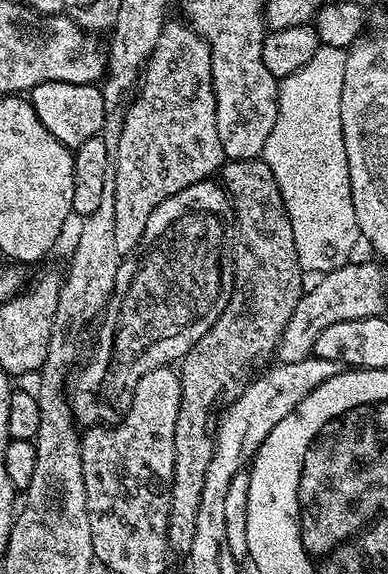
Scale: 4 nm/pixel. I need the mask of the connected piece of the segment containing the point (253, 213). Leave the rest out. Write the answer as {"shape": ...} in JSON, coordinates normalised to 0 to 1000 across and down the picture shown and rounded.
{"shape":[[[678,279],[611,282],[580,280],[572,291],[572,322],[588,333],[603,368],[603,436],[608,429],[608,486],[593,491],[588,528],[572,551],[552,557],[541,578],[490,606],[459,631],[469,697],[459,711],[459,732],[448,739],[448,836],[438,861],[438,899],[433,901],[433,948],[464,969],[482,967],[490,948],[500,948],[500,920],[510,908],[510,876],[521,873],[521,850],[531,845],[531,815],[552,794],[562,723],[629,681],[652,657],[649,636],[680,622],[709,618],[722,601],[722,580],[747,564],[758,537],[789,503],[789,474],[768,460],[768,432],[758,432],[758,397],[747,397],[747,376],[716,334],[716,314]]]}

